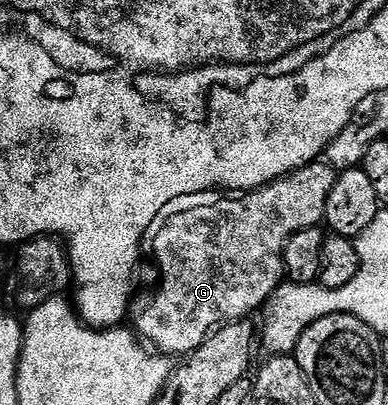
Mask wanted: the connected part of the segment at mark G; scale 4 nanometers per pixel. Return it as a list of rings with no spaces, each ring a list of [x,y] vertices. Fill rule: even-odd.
[[[317,160],[291,174],[276,178],[256,190],[239,196],[220,196],[217,202],[196,206],[176,214],[151,239],[160,269],[160,287],[136,318],[134,330],[149,347],[165,356],[187,356],[197,350],[208,335],[229,322],[242,322],[268,305],[268,299],[285,281],[284,249],[292,236],[306,228],[320,226],[338,172],[327,161]]]

